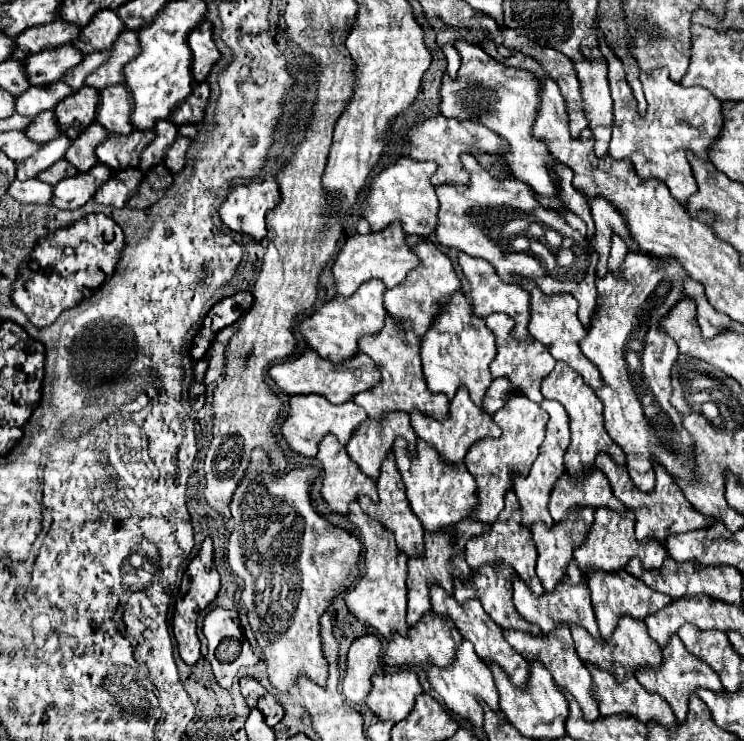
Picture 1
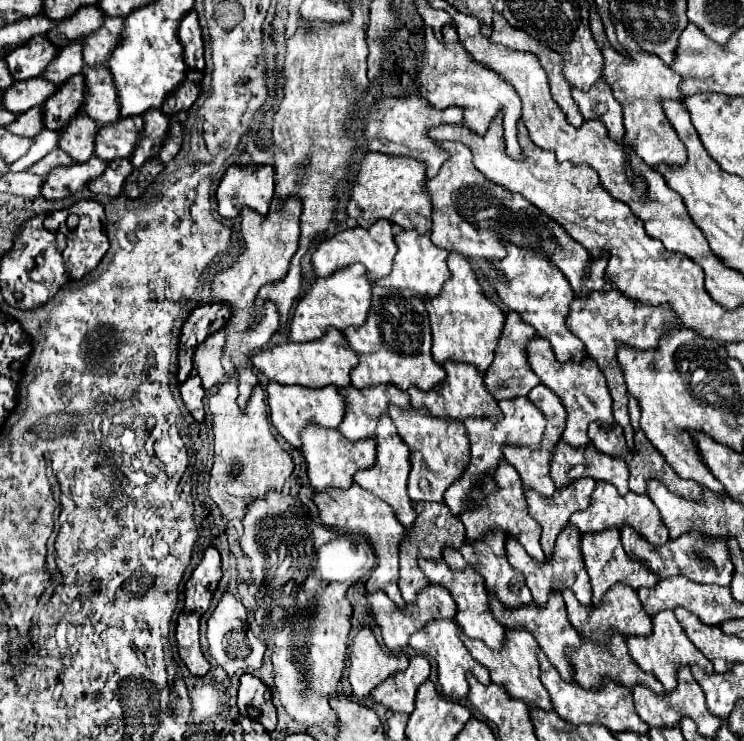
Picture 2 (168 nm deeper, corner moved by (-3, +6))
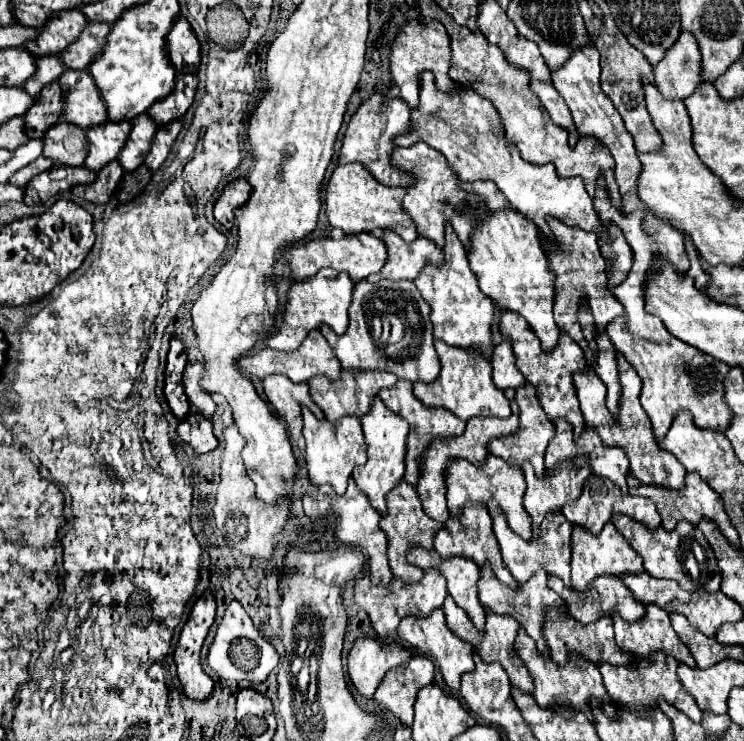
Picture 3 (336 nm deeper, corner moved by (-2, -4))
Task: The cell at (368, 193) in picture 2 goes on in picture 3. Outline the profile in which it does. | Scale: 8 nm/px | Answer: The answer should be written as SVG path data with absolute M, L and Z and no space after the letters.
M361 164L337 166L327 184L327 198L325 198L327 218L333 228L341 228L345 234L359 234L377 228L381 230L387 228L397 232L405 242L413 242L419 236L419 232L415 232L415 222L403 210L405 192L407 188L401 186L383 186Z

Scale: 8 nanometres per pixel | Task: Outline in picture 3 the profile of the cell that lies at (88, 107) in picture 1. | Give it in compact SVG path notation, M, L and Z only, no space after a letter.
M57 82L43 88L43 92L37 96L35 104L31 106L31 112L25 116L25 132L29 138L45 138L45 132L57 124L57 120L63 116L65 98L63 90Z

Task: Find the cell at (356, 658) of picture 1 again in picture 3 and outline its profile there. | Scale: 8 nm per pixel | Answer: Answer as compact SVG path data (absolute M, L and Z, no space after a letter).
M359 638L347 658L351 686L365 698L371 698L385 678L385 674L405 664L411 658L411 652L399 644L383 644L373 638Z

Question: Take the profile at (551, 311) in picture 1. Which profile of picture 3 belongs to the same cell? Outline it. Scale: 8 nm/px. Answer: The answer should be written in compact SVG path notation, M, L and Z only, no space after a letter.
M463 182L465 190L471 190L487 200L491 214L477 226L471 236L469 264L479 278L479 288L503 310L519 314L527 320L535 336L541 340L541 348L551 352L561 336L559 326L553 320L555 302L555 274L549 270L549 258L541 248L537 226L523 214L509 208L503 194L491 182Z

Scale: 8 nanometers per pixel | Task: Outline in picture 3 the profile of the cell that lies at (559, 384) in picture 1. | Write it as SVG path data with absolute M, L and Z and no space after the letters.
M503 312L501 334L511 340L513 352L515 352L515 358L517 358L517 368L527 378L527 382L535 384L539 402L541 402L543 410L547 412L547 416L567 420L573 426L573 438L577 440L581 436L585 424L583 424L583 416L581 416L581 410L579 410L573 374L589 370L587 360L583 356L583 350L567 334L561 334L557 348L551 350L551 352L543 352L541 346L539 346L539 338L531 332L531 328L527 328L527 324L523 324L523 320L519 320L519 316L511 316L511 312Z

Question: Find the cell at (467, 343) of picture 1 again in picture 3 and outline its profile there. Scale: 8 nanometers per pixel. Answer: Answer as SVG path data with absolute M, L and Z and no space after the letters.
M447 224L445 228L445 266L433 268L427 266L415 280L425 302L431 306L431 322L433 322L433 336L435 340L443 340L449 346L479 350L483 358L491 360L493 344L491 344L491 324L495 316L495 308L489 296L483 296L475 274L469 268L469 260L465 254L463 244L453 234L453 228Z

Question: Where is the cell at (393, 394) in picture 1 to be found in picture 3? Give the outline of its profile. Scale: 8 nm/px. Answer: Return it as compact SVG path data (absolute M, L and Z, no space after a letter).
M361 280L355 284L355 296L349 308L349 328L343 336L335 336L331 328L319 328L323 336L327 338L329 346L333 348L337 360L341 362L343 370L351 372L369 372L369 370L379 370L379 372L393 372L401 380L409 382L435 382L441 364L433 346L433 326L429 320L429 304L421 298L419 290L415 284L403 282L393 282L393 280L381 280L379 284L371 284L367 280Z

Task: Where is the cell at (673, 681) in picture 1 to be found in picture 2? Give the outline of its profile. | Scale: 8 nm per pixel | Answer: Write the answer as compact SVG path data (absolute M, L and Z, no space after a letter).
M662 610L658 614L652 616L652 634L648 634L648 638L626 638L626 646L630 656L634 658L634 662L644 670L644 672L652 672L666 690L674 690L676 688L676 668L678 666L700 666L706 672L714 672L712 662L700 654L700 650L696 650L696 646L688 640L688 636L684 634L680 622L676 620L672 610Z

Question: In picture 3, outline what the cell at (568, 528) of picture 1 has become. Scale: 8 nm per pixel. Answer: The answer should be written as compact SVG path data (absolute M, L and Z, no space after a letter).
M531 464L523 466L525 472L525 480L527 480L527 490L525 490L525 510L533 520L533 536L539 538L539 526L541 522L547 518L549 512L561 512L563 504L573 502L581 496L583 486L587 482L587 478L591 476L591 468L587 468L587 464L563 464L563 468L559 468L559 472L555 472L555 476L545 476L543 480L535 478L535 472L531 468Z

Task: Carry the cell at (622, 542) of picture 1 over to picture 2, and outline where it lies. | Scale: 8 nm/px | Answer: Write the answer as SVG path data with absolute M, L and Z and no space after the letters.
M596 482L596 490L592 492L592 500L590 500L588 510L572 514L570 522L574 526L578 526L578 530L582 534L602 532L606 528L622 528L622 524L630 524L638 534L642 534L654 546L662 546L662 544L668 542L668 528L664 526L654 502L646 494L628 492L626 496L620 496L618 490L608 482Z

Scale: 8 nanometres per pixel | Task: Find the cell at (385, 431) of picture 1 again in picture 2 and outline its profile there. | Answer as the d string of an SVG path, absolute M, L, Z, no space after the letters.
M346 386L340 394L346 402L346 416L338 430L348 440L374 436L378 418L388 410L390 402L402 408L410 404L408 392L396 390L394 386L372 386L368 390L352 390L352 386Z

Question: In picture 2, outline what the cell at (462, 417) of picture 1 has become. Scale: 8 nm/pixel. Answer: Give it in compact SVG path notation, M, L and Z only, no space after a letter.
M444 362L444 370L446 370L446 380L436 388L436 390L416 390L416 386L412 386L412 390L408 390L412 406L420 408L426 406L430 410L432 416L436 418L450 418L450 420L460 420L464 422L466 418L488 418L492 422L500 420L502 410L496 402L496 398L486 390L484 386L484 374L480 374L480 370L476 370L474 366L468 366L466 362Z

